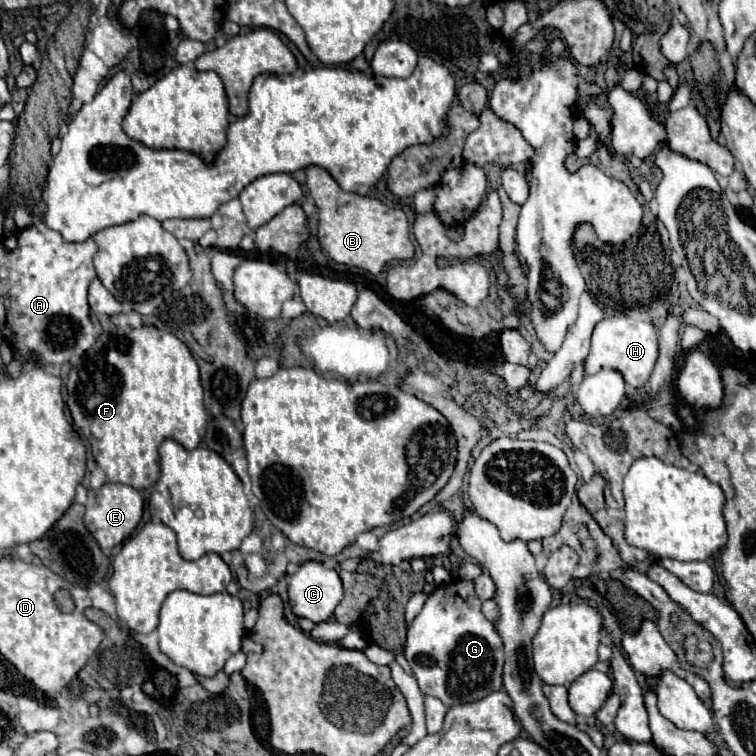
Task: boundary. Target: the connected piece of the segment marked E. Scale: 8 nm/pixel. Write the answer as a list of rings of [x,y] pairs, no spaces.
[[[105,482],[97,490],[89,490],[87,494],[87,522],[85,528],[93,534],[101,550],[109,556],[113,546],[121,545],[126,538],[131,536],[131,532],[137,528],[139,520],[143,516],[143,498],[141,494],[127,486],[127,484],[113,484]]]

